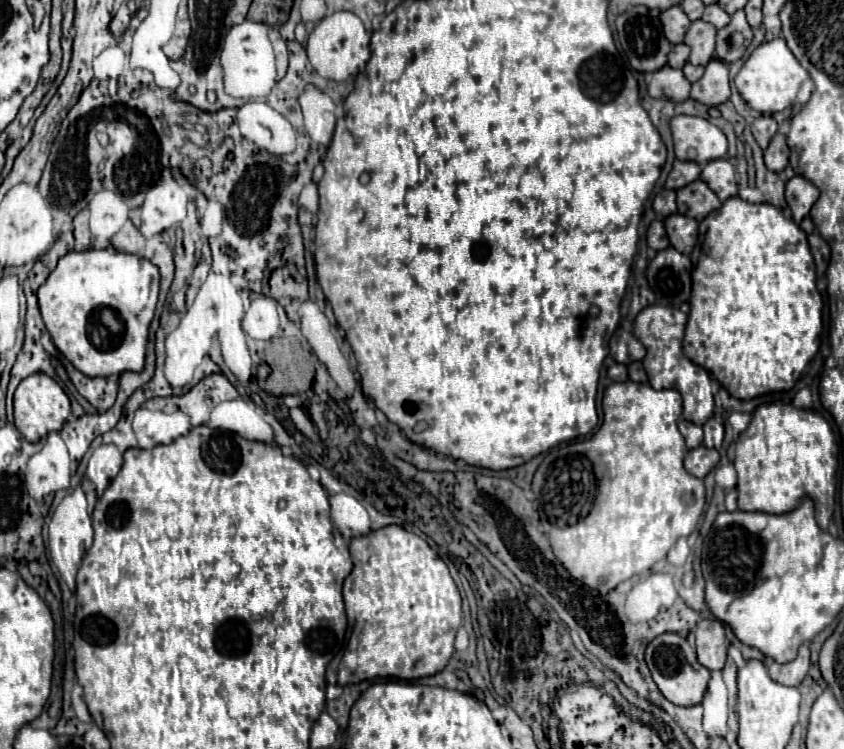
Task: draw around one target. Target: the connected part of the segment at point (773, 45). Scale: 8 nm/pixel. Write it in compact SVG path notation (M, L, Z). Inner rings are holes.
M775 38L771 42L763 42L759 44L751 56L745 60L743 68L739 70L739 74L735 76L735 86L741 94L741 98L759 112L781 112L785 108L789 108L795 100L795 94L801 86L803 80L807 80L809 74L807 70L795 60L795 56L791 54L791 50L787 48L783 38Z

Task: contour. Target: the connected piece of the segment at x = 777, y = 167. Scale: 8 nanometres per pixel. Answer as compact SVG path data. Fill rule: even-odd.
M775 134L769 148L765 150L765 164L771 172L783 172L789 166L789 146L783 134Z

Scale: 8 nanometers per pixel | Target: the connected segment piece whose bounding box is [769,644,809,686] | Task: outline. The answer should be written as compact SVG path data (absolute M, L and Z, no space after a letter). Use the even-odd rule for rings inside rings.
M803 644L793 662L787 662L787 664L773 662L769 666L769 676L779 684L799 686L801 680L807 676L807 670L809 670L809 646Z

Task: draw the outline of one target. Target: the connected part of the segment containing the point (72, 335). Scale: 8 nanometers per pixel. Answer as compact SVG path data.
M113 248L69 252L51 272L47 282L39 288L37 300L43 322L53 338L53 344L63 356L85 376L111 376L121 372L141 372L145 362L145 346L149 322L153 320L159 294L159 270L149 260L123 254Z

